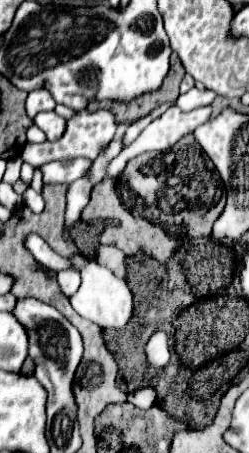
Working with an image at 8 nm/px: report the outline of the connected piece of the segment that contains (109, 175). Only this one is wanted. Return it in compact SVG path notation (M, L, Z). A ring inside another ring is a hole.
M169 107L161 117L149 123L129 147L125 147L115 159L107 163L105 179L119 181L123 177L127 161L143 151L159 151L159 153L171 151L177 141L193 133L207 119L211 119L211 107L199 107L189 113L183 113L179 107Z

